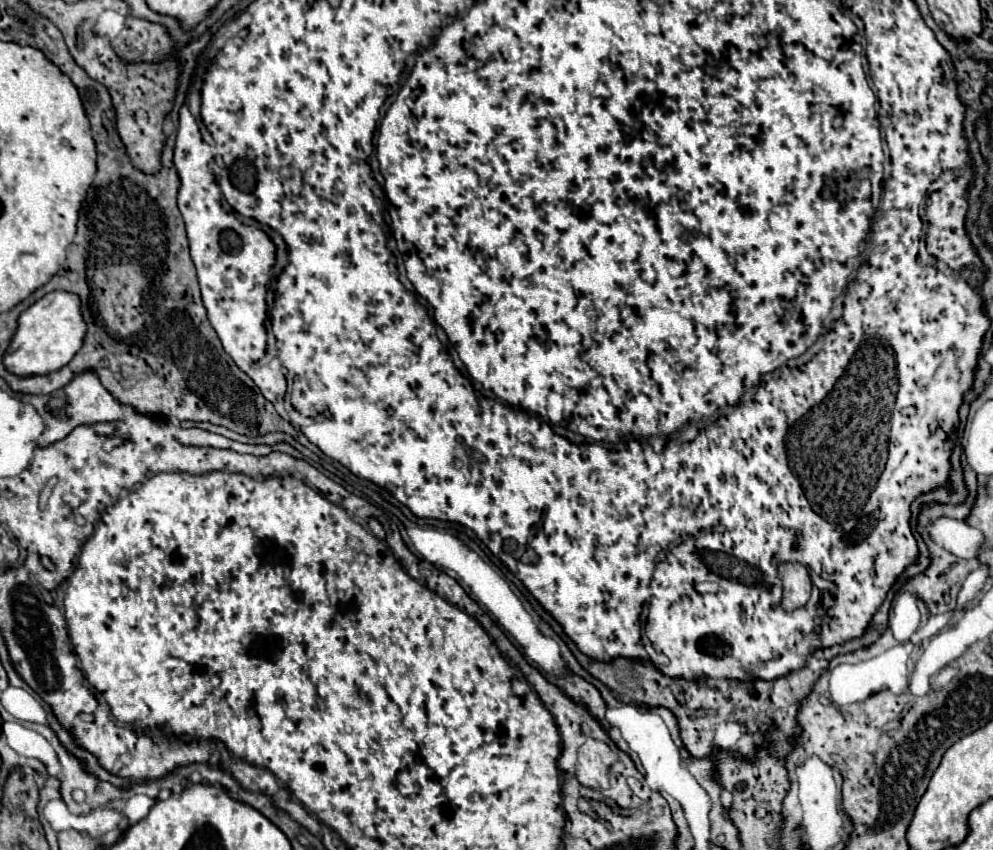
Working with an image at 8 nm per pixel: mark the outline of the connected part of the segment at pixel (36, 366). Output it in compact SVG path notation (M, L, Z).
M50 292L26 308L18 318L16 334L10 340L10 346L2 358L2 364L8 372L20 378L28 376L44 376L66 366L76 350L80 350L84 342L86 326L80 318L80 300L70 292Z

